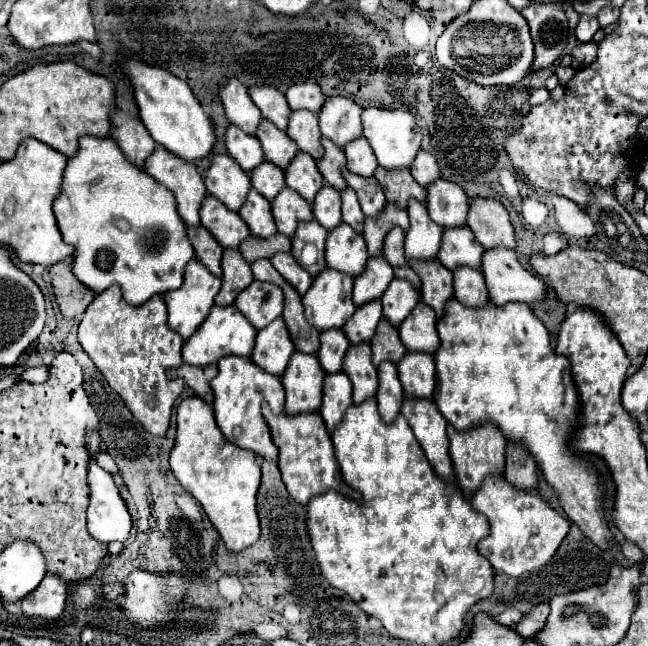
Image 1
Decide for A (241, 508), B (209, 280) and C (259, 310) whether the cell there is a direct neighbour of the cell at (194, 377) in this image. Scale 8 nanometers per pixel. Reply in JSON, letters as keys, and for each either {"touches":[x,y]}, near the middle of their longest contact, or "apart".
{"A":{"touches":[202,399]},"B":"apart","C":"apart"}

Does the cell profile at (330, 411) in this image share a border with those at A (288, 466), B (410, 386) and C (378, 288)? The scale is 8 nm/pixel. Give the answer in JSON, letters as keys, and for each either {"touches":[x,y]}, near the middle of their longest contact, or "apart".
{"A":{"touches":[324,421]},"B":"apart","C":"apart"}

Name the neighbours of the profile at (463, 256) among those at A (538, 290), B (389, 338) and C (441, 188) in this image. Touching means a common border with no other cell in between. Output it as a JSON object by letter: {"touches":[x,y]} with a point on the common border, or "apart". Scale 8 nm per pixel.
{"A":{"touches":[481,259]},"B":"apart","C":{"touches":[454,227]}}

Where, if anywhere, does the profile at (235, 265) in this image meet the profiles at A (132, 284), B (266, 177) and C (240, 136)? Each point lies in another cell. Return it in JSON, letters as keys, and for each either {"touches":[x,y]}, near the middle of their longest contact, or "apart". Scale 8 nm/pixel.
{"A":"apart","B":"apart","C":"apart"}

